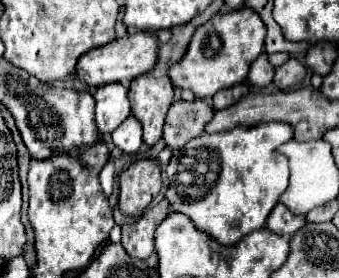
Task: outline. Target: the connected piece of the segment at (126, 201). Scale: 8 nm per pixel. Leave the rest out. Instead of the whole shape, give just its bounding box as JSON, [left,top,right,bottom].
[119,160,161,216]

